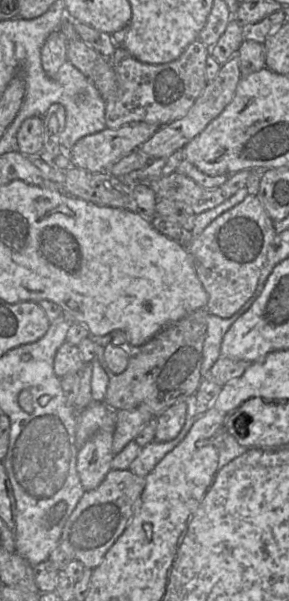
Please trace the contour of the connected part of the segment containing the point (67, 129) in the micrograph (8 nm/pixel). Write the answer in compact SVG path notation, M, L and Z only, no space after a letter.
M68 61L60 67L54 80L63 87L63 95L59 103L65 108L66 121L59 142L68 153L81 138L106 129L105 102L91 81Z

